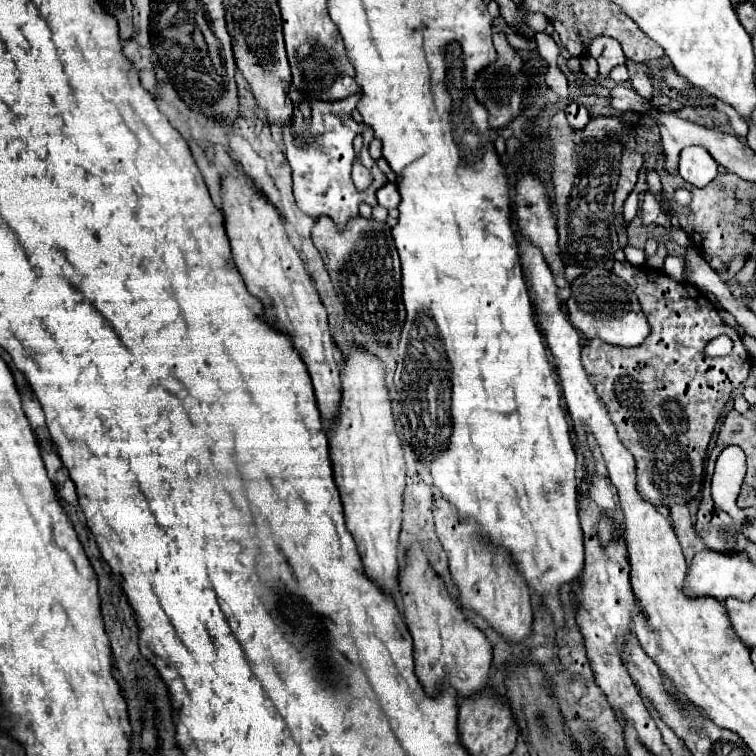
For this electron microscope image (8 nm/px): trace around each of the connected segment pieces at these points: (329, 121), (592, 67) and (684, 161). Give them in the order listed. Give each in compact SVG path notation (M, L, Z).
M290 86L290 98L296 104L294 114L292 114L292 126L290 132L296 134L296 130L300 132L308 132L310 136L314 136L314 142L308 144L306 148L298 148L292 142L284 144L286 146L286 158L292 166L292 178L294 178L294 196L296 196L296 204L302 212L310 214L312 218L320 218L320 216L330 216L338 228L344 228L346 222L350 218L358 216L358 206L362 202L376 206L376 190L382 188L388 180L386 176L380 172L380 168L376 166L376 162L370 158L368 154L368 146L362 148L360 160L362 164L372 172L374 182L366 188L366 190L356 190L352 178L350 178L350 170L352 170L352 162L354 162L354 148L352 142L358 134L362 134L364 142L370 142L374 138L374 132L370 126L366 124L356 124L352 120L352 110L356 108L358 100L360 100L360 92L352 94L344 100L314 100L312 102L312 116L308 122L304 122L304 118L298 114L298 98L296 98L296 88Z
M586 56L582 58L582 72L586 74L588 80L596 80L598 78L598 64L592 56Z
M692 146L680 152L680 176L688 184L696 188L704 188L708 186L708 182L716 178L716 174L718 174L718 164L716 160L712 160L706 148Z

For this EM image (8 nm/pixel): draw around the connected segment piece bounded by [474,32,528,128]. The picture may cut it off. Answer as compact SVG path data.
M502 32L494 34L494 46L498 52L498 60L486 68L484 74L480 74L474 82L474 94L476 98L488 108L490 112L490 126L492 128L504 128L522 112L522 92L526 86L526 74L522 72L522 56L506 42L506 36Z

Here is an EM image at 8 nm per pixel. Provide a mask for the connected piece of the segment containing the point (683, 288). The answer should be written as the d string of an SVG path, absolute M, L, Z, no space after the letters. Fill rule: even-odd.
M628 260L616 262L612 272L624 278L624 282L634 290L652 326L652 332L636 348L624 348L604 344L602 340L590 340L582 348L582 366L588 378L592 380L596 394L600 396L600 400L604 400L608 416L614 422L622 444L636 460L636 480L640 496L654 506L670 508L672 504L688 504L700 492L706 448L714 432L714 426L730 398L730 392L748 378L750 354L746 352L740 334L734 328L724 326L716 306L696 286L688 282L676 282L662 270L656 270L646 264L634 266ZM720 334L728 334L732 338L734 350L722 358L708 358L704 354L704 348L712 338Z

